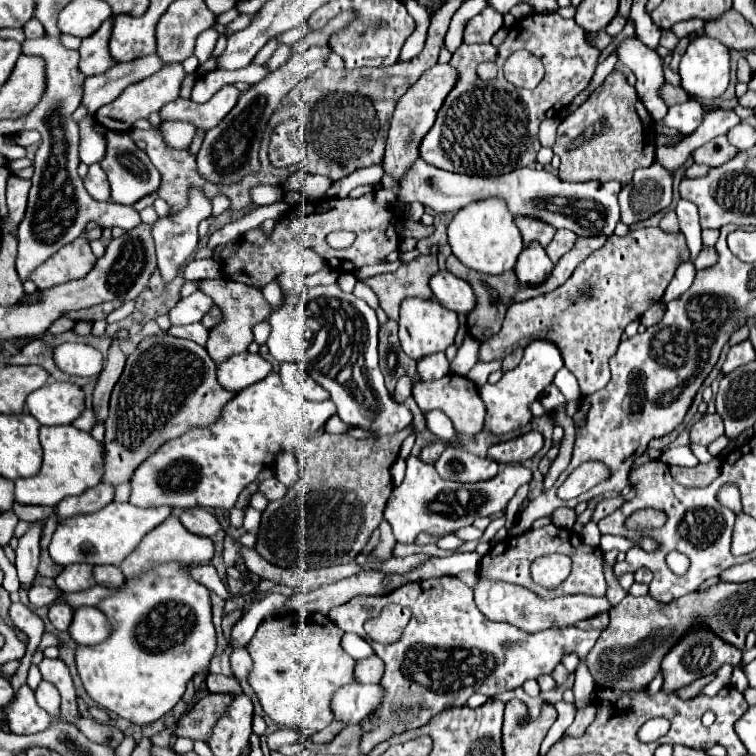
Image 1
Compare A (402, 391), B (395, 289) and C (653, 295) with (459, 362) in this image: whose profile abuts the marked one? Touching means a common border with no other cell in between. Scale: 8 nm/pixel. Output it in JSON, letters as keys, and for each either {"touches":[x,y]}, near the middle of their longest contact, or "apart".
{"A":"apart","B":"apart","C":{"touches":[478,351]}}

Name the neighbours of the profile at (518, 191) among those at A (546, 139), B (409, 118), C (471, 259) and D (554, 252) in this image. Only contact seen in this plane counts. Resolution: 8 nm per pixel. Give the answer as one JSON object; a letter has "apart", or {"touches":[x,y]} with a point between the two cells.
{"A":"apart","B":{"touches":[408,170]},"C":{"touches":[486,198]},"D":{"touches":[568,229]}}

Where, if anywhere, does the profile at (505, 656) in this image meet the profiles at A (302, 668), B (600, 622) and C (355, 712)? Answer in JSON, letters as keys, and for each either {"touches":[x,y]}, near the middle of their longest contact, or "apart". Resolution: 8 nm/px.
{"A":{"touches":[336,624]},"B":{"touches":[585,629]},"C":{"touches":[379,705]}}

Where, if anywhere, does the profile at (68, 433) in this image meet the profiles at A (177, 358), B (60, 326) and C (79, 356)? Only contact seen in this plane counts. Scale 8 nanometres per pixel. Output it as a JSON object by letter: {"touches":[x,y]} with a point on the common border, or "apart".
{"A":{"touches":[103,463]},"B":"apart","C":"apart"}

